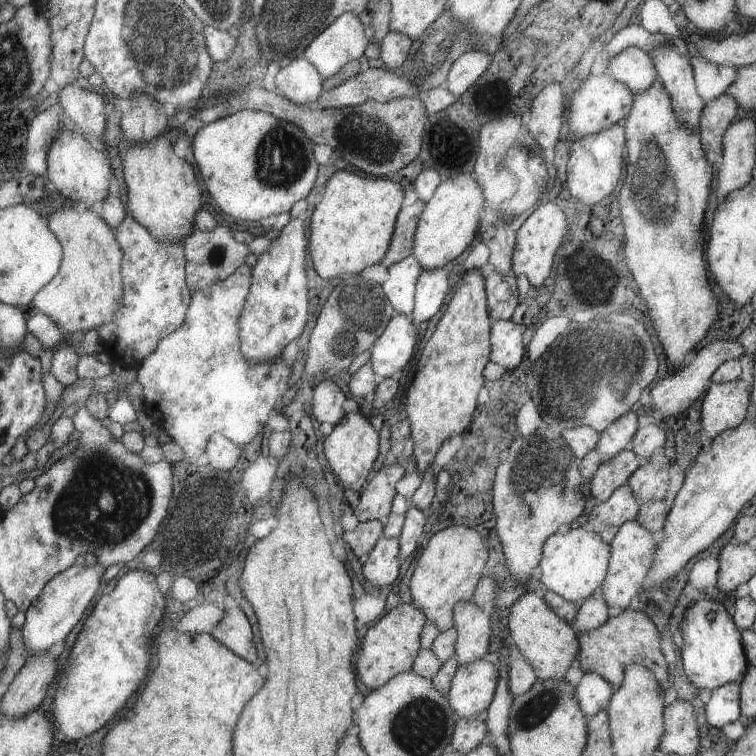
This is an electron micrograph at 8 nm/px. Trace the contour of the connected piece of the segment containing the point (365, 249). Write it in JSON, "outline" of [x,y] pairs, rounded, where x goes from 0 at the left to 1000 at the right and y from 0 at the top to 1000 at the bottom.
{"outline":[[[456,225],[443,228],[433,238],[430,246],[433,246],[430,262],[419,272],[419,278],[414,280],[414,288],[411,288],[411,341],[414,341],[417,360],[422,365],[427,365],[430,370],[446,368],[451,373],[456,365],[472,365],[480,357],[485,357],[488,352],[499,352],[501,347],[509,344],[509,339],[517,331],[525,291],[528,291],[530,278],[536,275],[533,270],[538,267],[538,262],[536,262],[533,249],[520,238],[512,238],[512,235],[485,238],[485,235],[462,230]]]}

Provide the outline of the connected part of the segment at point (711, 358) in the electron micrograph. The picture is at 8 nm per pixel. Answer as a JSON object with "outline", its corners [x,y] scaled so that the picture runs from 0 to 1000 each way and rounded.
{"outline":[[[975,450],[943,452],[943,455],[933,458],[933,460],[927,460],[906,487],[901,487],[898,492],[882,497],[882,500],[877,500],[877,503],[872,503],[872,505],[858,516],[856,524],[858,524],[861,540],[848,542],[848,545],[861,548],[861,550],[866,553],[866,558],[869,558],[869,556],[874,558],[877,550],[896,550],[896,548],[906,545],[906,542],[909,542],[925,524],[930,524],[930,519],[938,513],[940,495],[948,489],[948,484],[956,481],[956,479],[962,479],[962,476],[978,476],[978,474],[983,471],[983,466],[985,466],[985,463],[980,460],[980,455],[978,455]]]}

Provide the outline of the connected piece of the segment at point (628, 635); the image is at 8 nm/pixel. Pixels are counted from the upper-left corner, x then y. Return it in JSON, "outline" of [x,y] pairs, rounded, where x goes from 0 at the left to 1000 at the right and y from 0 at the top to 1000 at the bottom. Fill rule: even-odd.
{"outline":[[[829,804],[824,807],[816,817],[806,817],[798,828],[792,828],[790,833],[779,836],[779,839],[763,839],[766,844],[766,881],[771,889],[782,889],[782,892],[792,892],[795,897],[800,897],[813,913],[824,905],[827,899],[827,886],[832,881],[853,881],[872,902],[872,910],[877,915],[882,915],[890,905],[885,889],[882,889],[882,878],[877,873],[877,865],[872,860],[872,844],[869,844],[869,833],[864,828],[864,823],[853,815],[853,810],[843,807],[843,804]]]}

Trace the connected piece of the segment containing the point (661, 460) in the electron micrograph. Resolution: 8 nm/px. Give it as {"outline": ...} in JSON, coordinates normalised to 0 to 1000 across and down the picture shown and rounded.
{"outline":[[[861,603],[835,627],[829,643],[845,667],[874,664],[882,648],[882,608],[880,603]]]}

